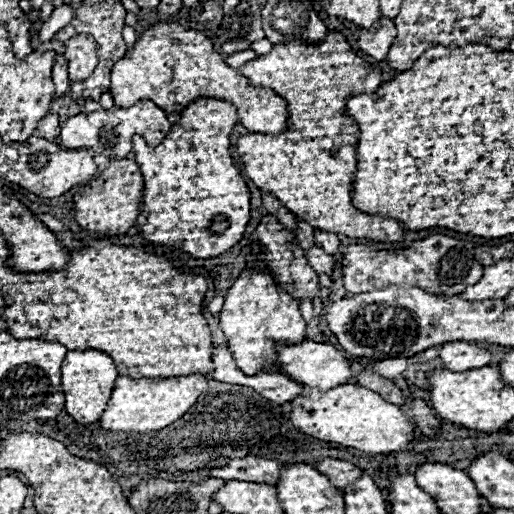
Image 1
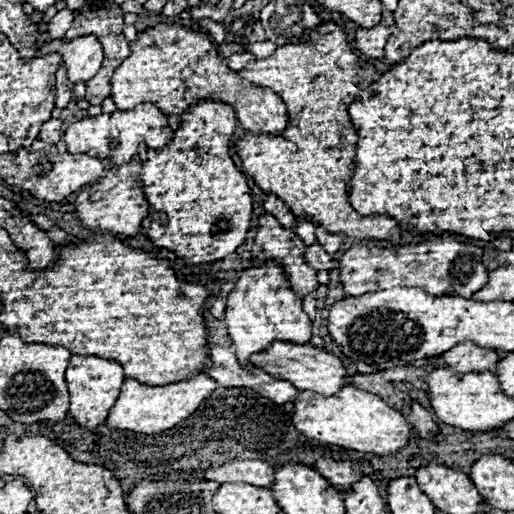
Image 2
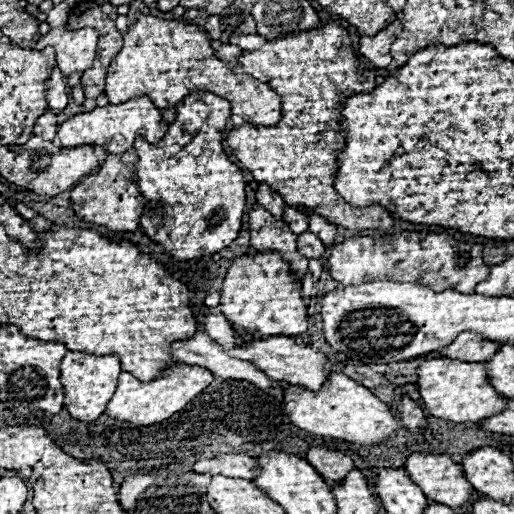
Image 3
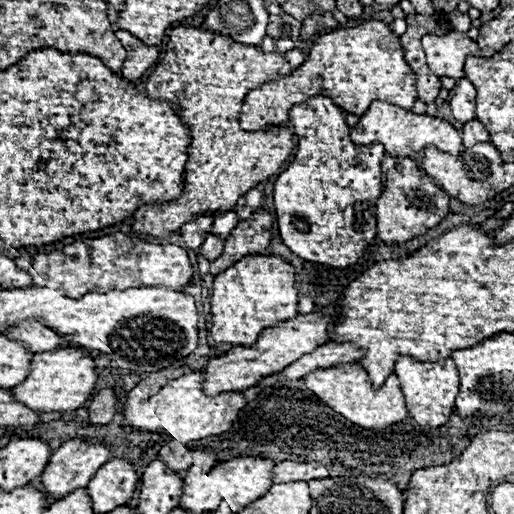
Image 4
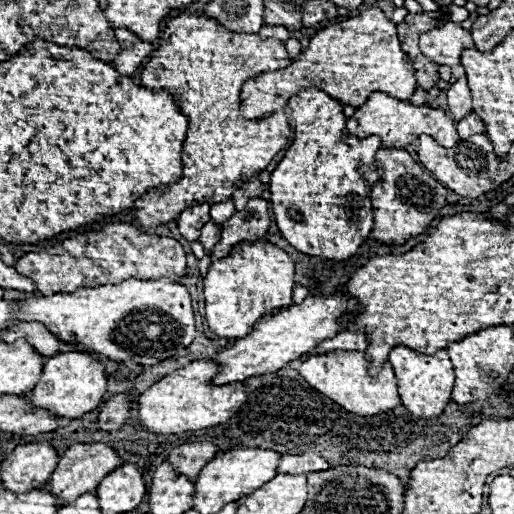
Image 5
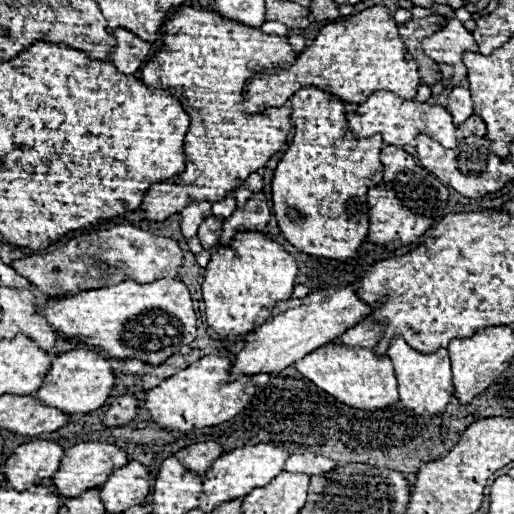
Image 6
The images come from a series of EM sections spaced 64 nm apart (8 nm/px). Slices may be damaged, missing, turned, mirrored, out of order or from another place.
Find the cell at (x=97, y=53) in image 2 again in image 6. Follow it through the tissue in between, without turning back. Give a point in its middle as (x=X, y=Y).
(x=446, y=45)

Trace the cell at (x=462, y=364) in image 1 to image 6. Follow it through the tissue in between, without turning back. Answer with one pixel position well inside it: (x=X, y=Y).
(x=18, y=317)

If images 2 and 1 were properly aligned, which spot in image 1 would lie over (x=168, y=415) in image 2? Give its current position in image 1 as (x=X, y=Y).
(x=164, y=410)

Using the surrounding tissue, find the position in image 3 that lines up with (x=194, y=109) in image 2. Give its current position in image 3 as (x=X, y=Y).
(x=190, y=104)

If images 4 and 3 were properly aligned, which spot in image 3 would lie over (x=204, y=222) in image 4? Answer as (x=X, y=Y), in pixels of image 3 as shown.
(x=314, y=215)

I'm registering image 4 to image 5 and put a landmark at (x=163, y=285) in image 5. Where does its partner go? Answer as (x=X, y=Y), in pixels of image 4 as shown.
(x=168, y=292)

